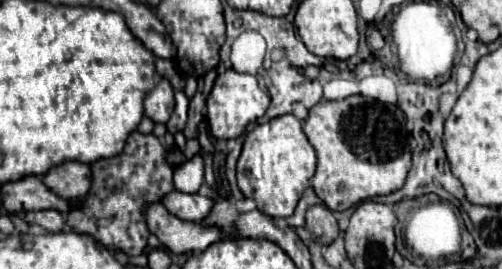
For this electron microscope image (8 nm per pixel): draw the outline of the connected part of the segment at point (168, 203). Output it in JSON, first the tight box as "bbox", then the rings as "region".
{"bbox":[162,191,214,221],"region":[[[170,191],[164,199],[162,205],[176,215],[178,219],[184,221],[202,221],[208,217],[208,211],[212,211],[214,199],[210,195],[200,195],[200,193],[180,193],[180,191]]]}

